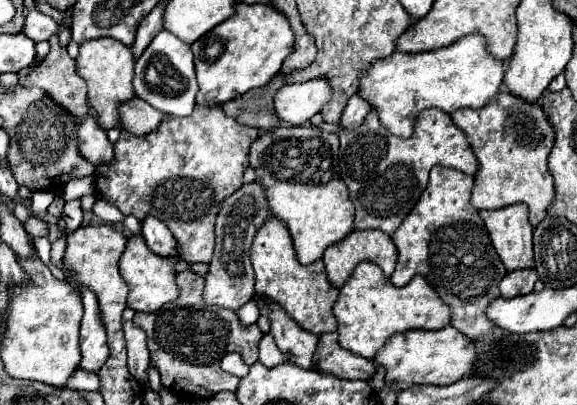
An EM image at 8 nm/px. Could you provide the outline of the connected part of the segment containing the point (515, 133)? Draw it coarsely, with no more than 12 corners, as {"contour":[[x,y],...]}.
{"contour":[[504,90],[456,110],[480,162],[472,206],[554,200],[554,128],[542,98]]}

